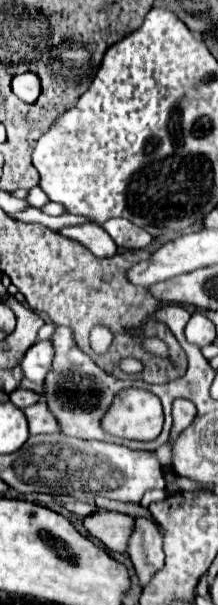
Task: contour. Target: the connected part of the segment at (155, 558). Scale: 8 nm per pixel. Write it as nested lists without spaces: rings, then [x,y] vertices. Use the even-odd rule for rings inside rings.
[[[136,517],[136,529],[128,543],[128,555],[136,569],[140,587],[144,589],[150,583],[152,575],[164,567],[162,537],[150,519]]]

